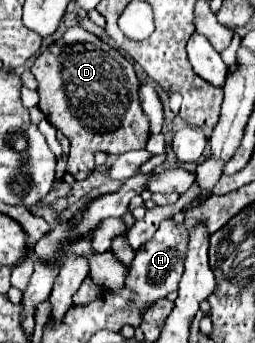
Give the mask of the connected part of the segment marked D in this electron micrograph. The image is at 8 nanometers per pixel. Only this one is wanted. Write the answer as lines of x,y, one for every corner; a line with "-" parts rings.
73,26
59,42
53,42
37,56
31,72
39,82
41,112
71,142
67,172
73,174
75,180
83,180
95,168
93,154
99,150
107,154
125,154
145,148
149,140
149,122
139,106
135,68
109,44

